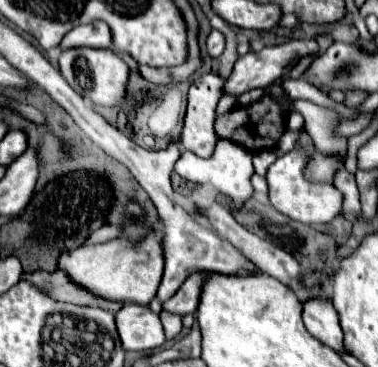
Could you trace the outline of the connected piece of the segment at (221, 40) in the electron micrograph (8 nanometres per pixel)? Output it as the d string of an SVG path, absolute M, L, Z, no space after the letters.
M212 31L210 37L208 37L208 53L210 53L212 57L218 57L218 55L222 55L224 47L226 47L226 37L224 37L224 33Z

